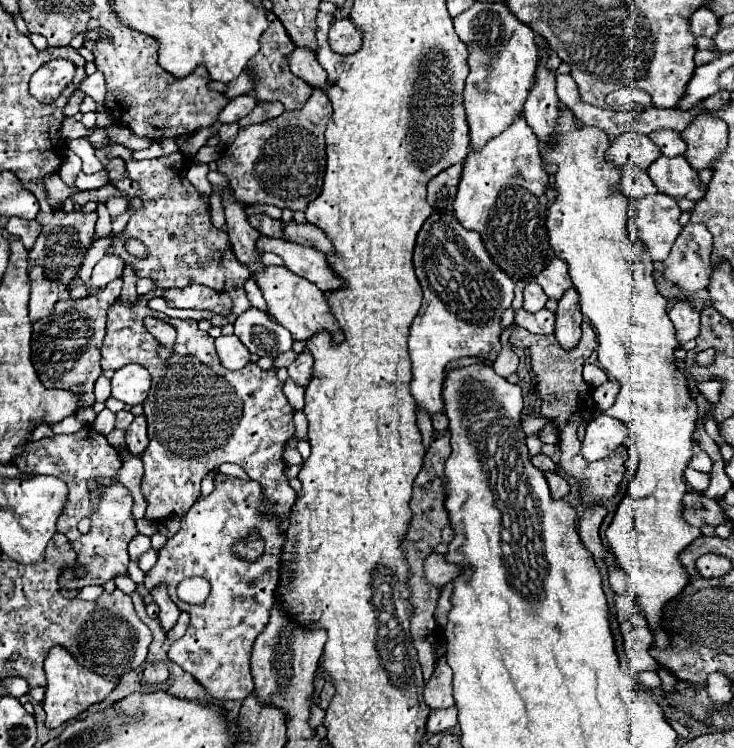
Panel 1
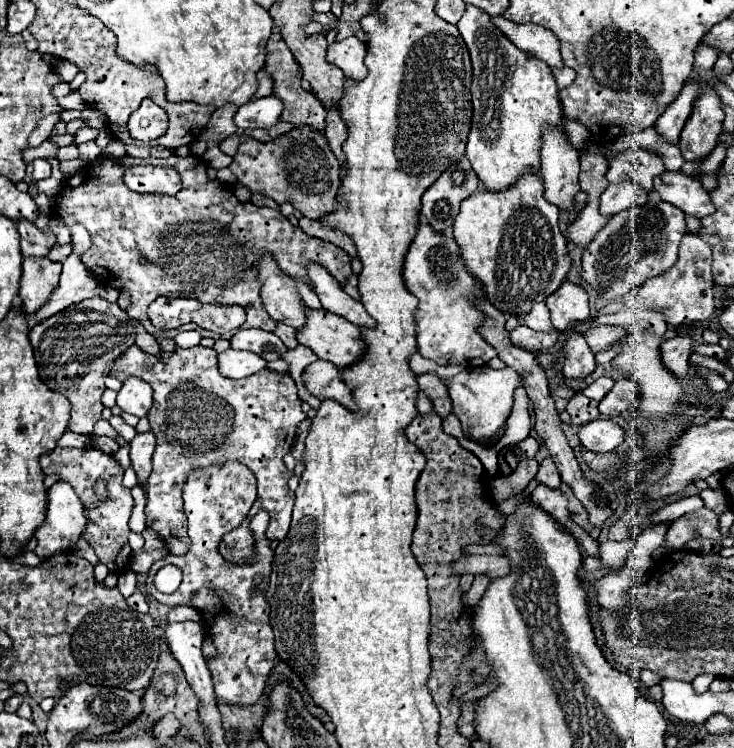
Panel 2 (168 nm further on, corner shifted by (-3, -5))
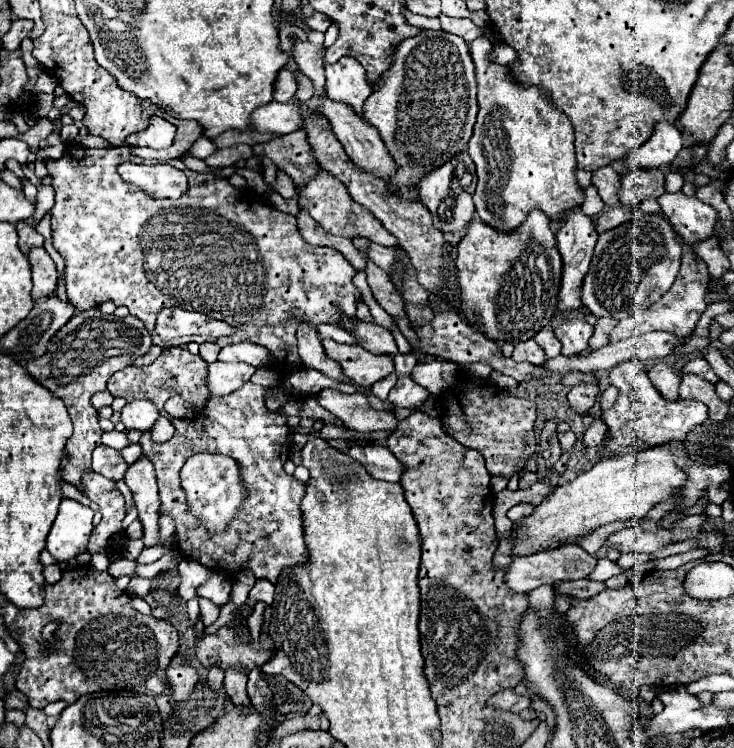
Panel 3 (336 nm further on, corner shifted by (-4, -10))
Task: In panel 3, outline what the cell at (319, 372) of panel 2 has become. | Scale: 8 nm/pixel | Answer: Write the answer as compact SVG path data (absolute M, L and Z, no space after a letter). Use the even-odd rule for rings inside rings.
M326 388L318 394L318 402L356 432L394 432L398 426L398 420L390 410L372 408L362 392L342 394Z

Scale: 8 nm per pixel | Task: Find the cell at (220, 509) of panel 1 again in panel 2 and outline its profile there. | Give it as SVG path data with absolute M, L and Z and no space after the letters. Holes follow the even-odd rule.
M223 463L221 467L213 465L207 469L193 471L183 487L191 547L185 555L179 557L169 555L167 559L155 561L147 573L145 583L147 593L155 597L159 603L165 603L169 607L189 605L201 613L207 637L213 641L217 649L217 655L207 659L207 667L213 675L215 695L223 703L237 707L249 707L259 701L259 697L265 691L267 677L275 667L277 659L273 629L269 623L269 603L265 597L267 595L265 589L269 585L273 549L271 543L265 539L265 531L253 529L257 539L255 553L259 553L255 565L243 565L243 567L231 565L223 561L219 553L219 537L223 537L225 533L233 531L243 523L255 499L257 499L255 475L241 463ZM169 563L183 571L183 583L175 593L163 595L153 587L153 577L159 567ZM261 583L265 585L265 589L259 587Z

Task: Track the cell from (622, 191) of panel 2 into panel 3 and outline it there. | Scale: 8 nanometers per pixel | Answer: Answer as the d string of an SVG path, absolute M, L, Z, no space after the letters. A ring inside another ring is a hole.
M618 204L618 206L614 206L614 208L604 208L604 212L596 218L596 232L598 234L602 234L602 232L606 232L606 230L610 230L610 228L616 228L616 226L620 226L622 222L628 222L630 220L630 208L624 208L622 204Z

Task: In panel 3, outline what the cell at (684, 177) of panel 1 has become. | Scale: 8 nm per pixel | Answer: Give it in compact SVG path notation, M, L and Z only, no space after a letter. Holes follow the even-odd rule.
M666 192L660 196L660 206L664 218L686 244L696 244L714 236L718 212L712 206L700 202L696 196Z

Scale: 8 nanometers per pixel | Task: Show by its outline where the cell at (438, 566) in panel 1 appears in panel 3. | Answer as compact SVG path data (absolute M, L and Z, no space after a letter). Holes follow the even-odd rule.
M564 546L564 548L556 548L556 550L544 550L544 552L536 552L530 556L516 556L508 568L506 584L514 592L526 594L542 584L558 584L564 580L586 578L594 566L596 566L596 560L588 552L584 552L580 546Z

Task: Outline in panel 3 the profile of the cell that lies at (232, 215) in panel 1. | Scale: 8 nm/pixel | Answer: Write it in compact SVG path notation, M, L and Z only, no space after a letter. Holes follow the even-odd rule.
M300 324L296 336L298 336L298 354L306 368L314 368L332 378L334 382L348 382L346 376L342 374L340 364L336 364L326 356L316 328L312 328L310 324Z

